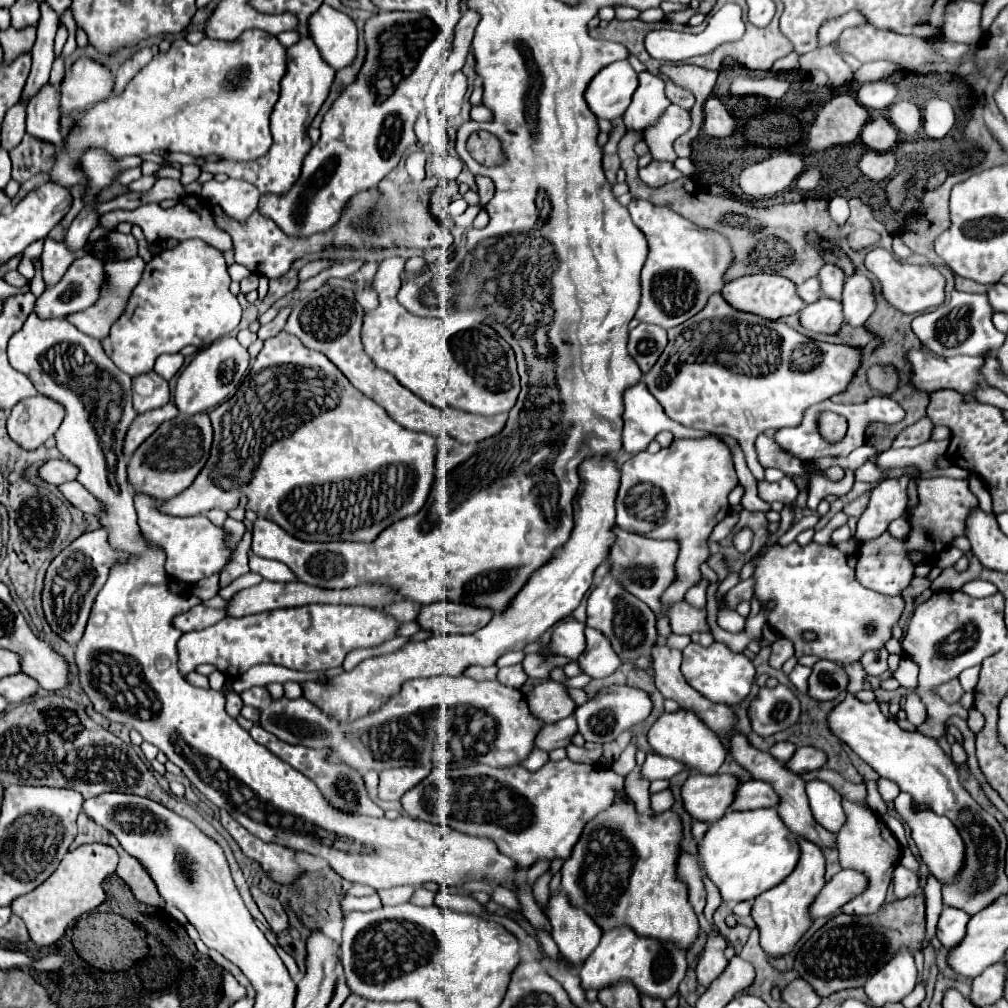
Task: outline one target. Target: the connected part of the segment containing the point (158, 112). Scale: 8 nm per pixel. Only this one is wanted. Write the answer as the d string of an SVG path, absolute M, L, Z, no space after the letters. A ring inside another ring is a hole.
M247 30L245 38L223 42L203 38L199 44L189 44L185 38L171 42L169 52L155 56L119 96L109 96L81 116L79 128L65 140L65 148L53 158L51 180L63 186L81 184L81 172L75 162L81 152L93 146L105 148L115 158L143 152L185 152L193 156L221 156L225 160L253 160L265 156L271 146L269 116L279 98L281 78L285 76L287 48L277 36L263 30Z

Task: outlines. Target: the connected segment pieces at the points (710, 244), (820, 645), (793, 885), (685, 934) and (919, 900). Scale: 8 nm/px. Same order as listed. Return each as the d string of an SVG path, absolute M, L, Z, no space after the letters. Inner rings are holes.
M631 200L627 208L649 242L649 256L641 272L641 304L635 318L665 330L673 328L703 310L709 296L723 288L723 274L733 264L733 250L723 234L699 228L667 206Z
M793 542L785 548L777 544L769 548L765 556L757 558L757 568L753 578L757 580L755 596L761 600L761 604L775 600L775 608L771 610L767 622L781 636L793 640L797 658L813 654L817 658L833 660L843 666L855 664L863 658L867 650L879 650L887 644L887 640L891 640L891 630L899 622L901 612L905 608L903 596L885 596L861 586L855 578L855 570L847 564L847 556L829 544L821 546L817 542L811 542L807 546L799 546L797 542ZM803 632L815 632L817 638L813 642L807 642L803 638Z
M797 838L797 840L801 846L799 864L781 884L759 894L755 898L753 910L751 910L751 916L759 928L759 944L767 952L767 956L773 956L773 958L781 958L781 956L789 954L795 948L795 944L801 940L801 936L811 928L813 918L809 914L809 908L811 908L811 902L815 902L821 888L825 886L825 878L823 878L825 876L825 858L823 858L821 848L817 848L815 844L811 844L803 838Z
M617 794L617 802L613 802L609 810L603 810L597 818L593 818L593 822L585 824L577 846L573 846L573 854L561 868L561 886L569 894L571 902L591 914L603 930L631 926L637 934L671 940L687 950L697 938L699 922L693 906L689 906L685 882L677 882L677 874L673 874L673 862L677 862L677 846L681 846L681 840L683 824L673 810L655 814L653 818L637 818L633 800L625 794Z
M909 896L905 900L895 900L881 906L877 914L869 916L849 916L837 914L817 930L803 946L795 958L795 970L803 980L807 980L819 996L829 996L845 988L861 988L897 950L909 948L909 952L919 952L925 940L925 896Z

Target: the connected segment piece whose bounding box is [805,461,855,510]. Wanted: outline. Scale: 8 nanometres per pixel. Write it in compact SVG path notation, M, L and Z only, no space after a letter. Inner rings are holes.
M811 461L805 463L805 465L810 477L807 507L811 508L811 510L817 510L817 504L829 495L843 496L847 494L855 482L852 471L847 470L845 477L839 482L835 482L835 480L829 480L827 476L823 476L823 470L819 466L815 466Z

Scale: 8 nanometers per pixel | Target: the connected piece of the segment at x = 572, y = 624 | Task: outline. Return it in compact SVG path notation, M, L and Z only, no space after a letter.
M569 620L569 622L559 624L555 628L551 644L549 644L551 650L559 656L567 656L567 658L577 660L587 646L583 628L585 628L585 624L579 624L577 620Z

